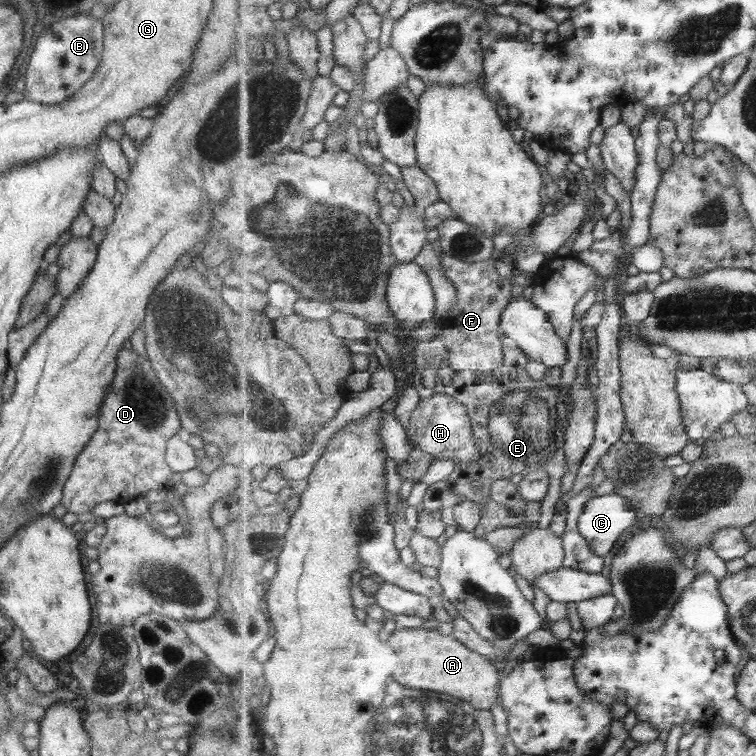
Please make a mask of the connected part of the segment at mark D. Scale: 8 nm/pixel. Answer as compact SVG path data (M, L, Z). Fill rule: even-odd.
M119 349L114 377L107 387L103 403L99 406L98 419L96 431L76 456L68 479L64 482L59 503L66 512L75 513L83 519L90 516L91 509L99 502L112 500L124 504L134 496L144 495L147 490L168 491L173 488L170 480L172 470L167 466L164 452L167 439L175 435L181 425L173 408L173 399L159 385L159 380L156 380L145 356L139 356L131 349Z

